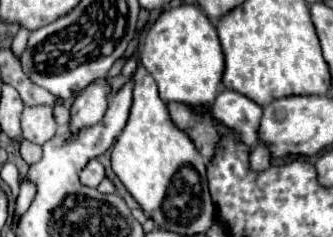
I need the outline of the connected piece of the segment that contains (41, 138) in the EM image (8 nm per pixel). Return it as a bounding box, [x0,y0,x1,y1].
[22,106,54,144]

